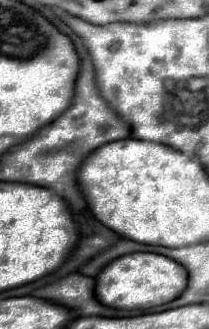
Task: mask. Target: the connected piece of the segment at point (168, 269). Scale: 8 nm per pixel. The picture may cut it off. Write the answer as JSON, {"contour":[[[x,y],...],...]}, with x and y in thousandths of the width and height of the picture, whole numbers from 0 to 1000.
{"contour":[[[646,766],[541,790],[474,827],[455,894],[483,924],[531,936],[722,942],[856,906],[895,875],[895,851],[904,851],[895,821],[828,784],[732,766]]]}

